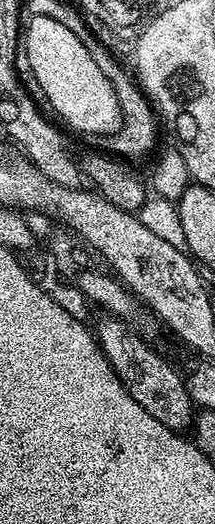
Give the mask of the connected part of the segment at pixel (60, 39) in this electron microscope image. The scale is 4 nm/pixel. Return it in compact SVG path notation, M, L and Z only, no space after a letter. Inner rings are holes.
M33 16L29 22L24 27L27 65L40 81L40 89L44 89L44 98L51 102L55 116L82 135L105 137L116 133L122 119L116 89L96 65L88 44L52 17Z

